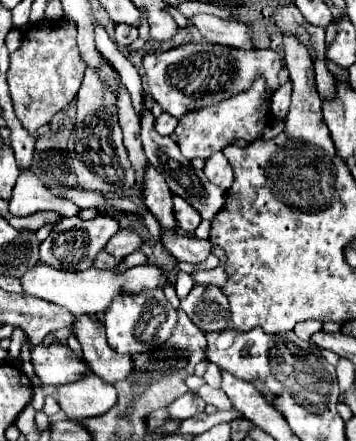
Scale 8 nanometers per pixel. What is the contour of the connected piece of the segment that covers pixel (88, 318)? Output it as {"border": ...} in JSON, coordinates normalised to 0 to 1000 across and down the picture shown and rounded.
{"border":[[[228,712],[205,730],[205,753],[233,785],[233,812],[256,844],[289,857],[301,871],[351,862],[374,834],[368,807],[329,803],[295,771],[295,739],[272,717]]]}

